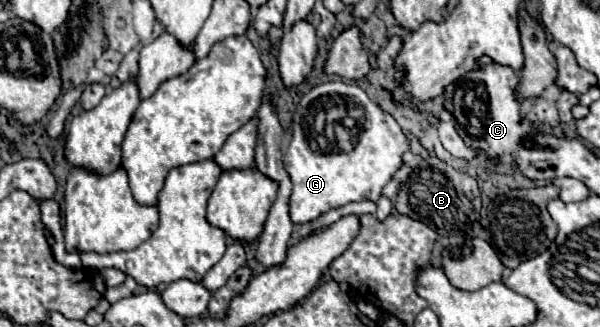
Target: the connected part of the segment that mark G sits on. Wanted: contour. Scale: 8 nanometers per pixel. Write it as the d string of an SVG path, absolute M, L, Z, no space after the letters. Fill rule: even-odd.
M335 80L311 88L301 98L301 108L295 108L291 122L291 144L283 154L283 166L293 182L293 192L289 198L289 214L293 224L311 222L323 212L345 206L349 202L377 202L383 186L403 166L401 156L407 150L409 140L401 132L401 126L389 112L371 102L359 86ZM331 110L339 110L335 118L327 118ZM307 112L313 112L311 120L305 120ZM339 114L353 116L359 122L359 142L349 152L337 148L337 142L329 142L329 136L325 136L325 126L341 120Z

